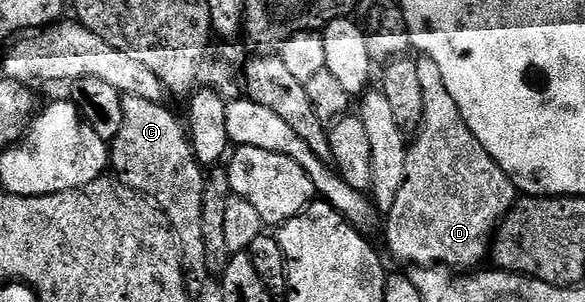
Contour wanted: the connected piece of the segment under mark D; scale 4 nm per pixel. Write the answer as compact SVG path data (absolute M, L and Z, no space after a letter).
M424 55L416 58L419 67L419 79L423 86L423 115L421 116L421 127L417 130L412 138L409 154L407 155L407 171L403 179L403 187L399 187L399 196L395 199L395 207L391 207L391 211L387 214L389 221L385 225L385 241L389 244L389 249L401 261L410 261L413 267L444 267L454 271L473 271L478 268L477 264L481 260L488 258L491 253L491 242L493 234L497 232L499 222L509 214L509 209L513 206L513 202L518 200L519 190L514 185L513 180L503 171L503 167L499 167L499 163L495 163L495 159L491 159L491 155L483 147L483 143L479 143L479 139L475 139L475 135L471 131L471 127L467 127L467 123L463 119L463 115L459 111L459 103L455 103L455 99L451 99L451 91L447 91L447 83L443 83L443 74L439 71L439 63L435 63L435 59Z

